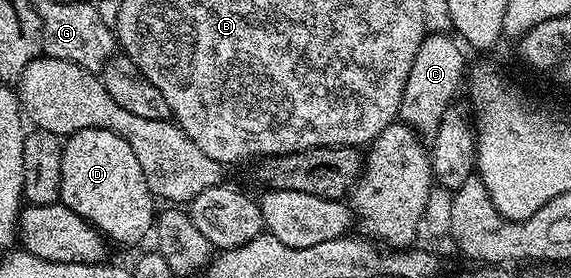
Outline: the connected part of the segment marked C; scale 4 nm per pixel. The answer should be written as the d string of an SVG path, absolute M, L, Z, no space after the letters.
M429 33L419 45L419 53L415 53L411 73L407 73L407 85L403 85L399 119L417 132L422 140L431 141L435 138L443 117L451 110L452 103L449 102L456 97L460 87L462 90L467 66L465 67L465 55L460 46L462 44L452 34Z

